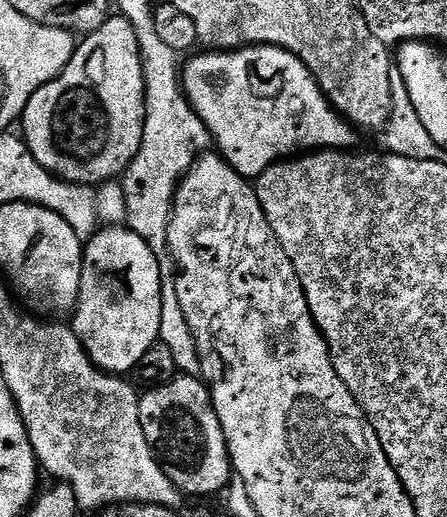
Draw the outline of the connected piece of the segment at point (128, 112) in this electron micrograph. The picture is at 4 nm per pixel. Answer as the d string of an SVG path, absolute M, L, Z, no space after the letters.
M112 16L97 30L77 43L72 60L59 78L44 84L28 100L20 119L21 137L32 156L55 178L77 186L101 187L101 182L121 179L132 164L144 140L146 119L146 81L142 71L142 53L132 24L121 16Z

